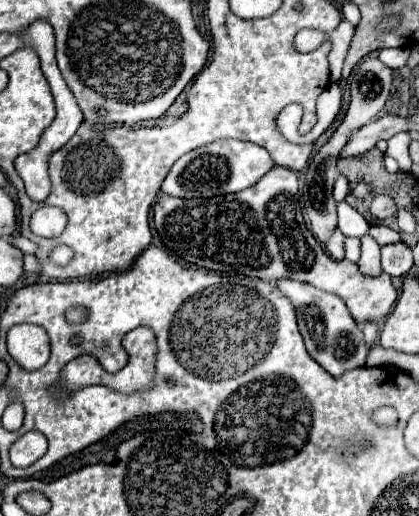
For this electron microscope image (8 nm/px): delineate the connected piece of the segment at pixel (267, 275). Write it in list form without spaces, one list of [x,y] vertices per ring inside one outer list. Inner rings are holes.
[[[273,167],[263,179],[259,179],[255,185],[251,185],[245,191],[233,193],[233,195],[219,195],[211,199],[175,199],[167,197],[165,193],[157,195],[157,203],[153,207],[155,211],[155,227],[165,243],[165,247],[181,257],[187,263],[193,263],[203,269],[221,271],[221,273],[239,273],[247,277],[259,277],[263,281],[277,281],[277,279],[293,279],[301,283],[309,283],[321,291],[339,295],[345,305],[349,307],[353,319],[357,323],[369,323],[379,321],[391,313],[397,291],[391,285],[391,277],[383,273],[381,277],[363,277],[355,263],[343,259],[335,261],[331,259],[321,243],[307,231],[305,219],[301,215],[299,197],[297,197],[297,175],[287,167]]]

